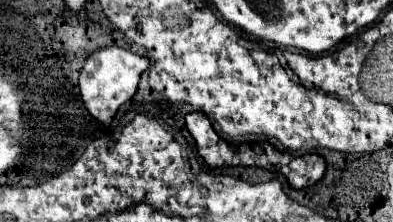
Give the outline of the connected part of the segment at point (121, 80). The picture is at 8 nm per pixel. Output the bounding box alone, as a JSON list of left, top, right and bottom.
[78,47,148,125]

